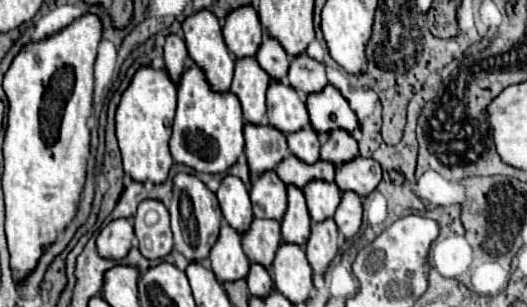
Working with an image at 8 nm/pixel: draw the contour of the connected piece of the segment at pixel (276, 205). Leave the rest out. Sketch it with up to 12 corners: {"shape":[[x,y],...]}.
{"shape":[[274,171],[252,179],[254,217],[282,221],[286,185]]}

